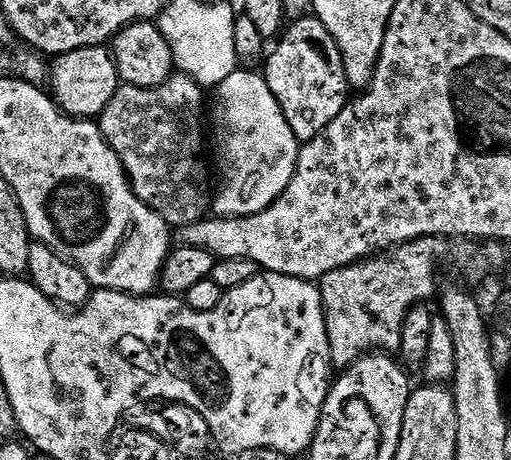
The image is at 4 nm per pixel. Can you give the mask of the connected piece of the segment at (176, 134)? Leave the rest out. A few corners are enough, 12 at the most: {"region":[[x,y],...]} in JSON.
{"region":[[175,73],[100,116],[134,191],[174,229],[207,218],[202,95]]}

